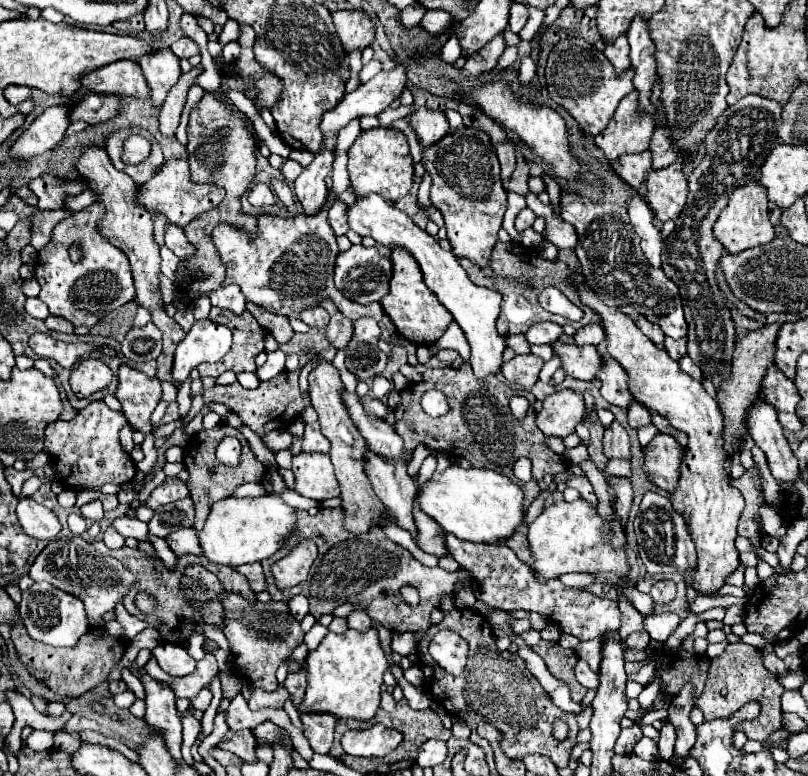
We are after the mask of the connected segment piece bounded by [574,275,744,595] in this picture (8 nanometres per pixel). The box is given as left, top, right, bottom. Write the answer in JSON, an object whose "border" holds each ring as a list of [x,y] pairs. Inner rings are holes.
{"border":[[[574,275],[574,283],[580,289],[582,301],[590,309],[594,309],[598,317],[602,317],[608,353],[618,363],[622,363],[624,371],[628,373],[634,399],[640,401],[644,407],[658,411],[670,421],[670,425],[688,435],[682,477],[678,481],[678,489],[674,489],[672,493],[672,505],[674,509],[678,509],[678,513],[686,517],[690,537],[694,537],[696,543],[698,569],[694,575],[694,587],[698,589],[698,593],[710,595],[712,591],[724,585],[724,577],[732,573],[740,563],[734,539],[738,535],[736,525],[744,509],[744,497],[736,487],[730,485],[732,477],[726,473],[730,459],[724,451],[724,419],[720,407],[716,399],[712,399],[706,393],[704,385],[686,375],[678,367],[678,363],[668,355],[666,349],[656,347],[650,339],[646,339],[646,335],[636,327],[636,323],[626,313],[614,307],[606,307],[606,303],[602,303],[588,289],[582,275]]]}

